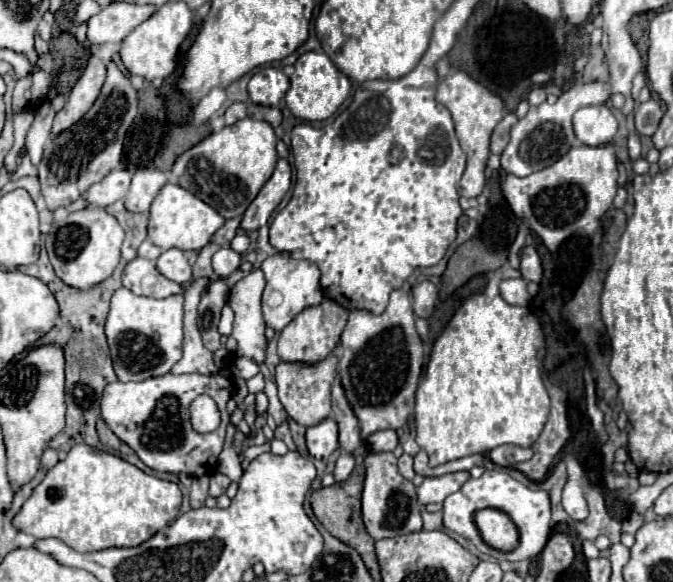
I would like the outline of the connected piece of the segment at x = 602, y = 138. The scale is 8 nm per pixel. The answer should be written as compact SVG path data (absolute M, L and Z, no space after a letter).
M607 105L583 107L573 115L573 129L581 143L597 147L613 139L617 133L617 119Z

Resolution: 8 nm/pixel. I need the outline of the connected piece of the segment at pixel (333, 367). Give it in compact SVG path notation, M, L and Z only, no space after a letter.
M331 353L325 361L317 363L315 367L301 365L301 363L279 363L275 381L279 389L279 401L283 403L287 415L303 425L303 427L313 427L319 425L323 419L329 417L331 413L331 381L337 371L337 355Z

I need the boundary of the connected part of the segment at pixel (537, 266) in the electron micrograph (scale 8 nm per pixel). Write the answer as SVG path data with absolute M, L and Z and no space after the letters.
M525 247L521 251L521 275L525 281L541 281L541 259L535 247Z

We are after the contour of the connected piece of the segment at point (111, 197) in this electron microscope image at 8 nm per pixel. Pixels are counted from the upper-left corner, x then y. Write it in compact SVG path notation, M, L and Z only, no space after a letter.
M111 171L103 181L93 183L87 193L85 199L89 201L89 205L93 207L107 207L115 201L119 201L131 183L131 173L129 171Z

